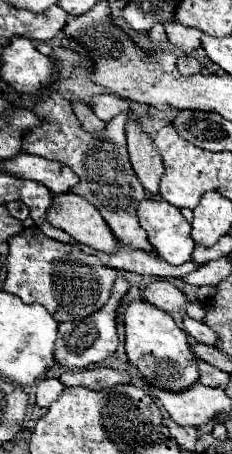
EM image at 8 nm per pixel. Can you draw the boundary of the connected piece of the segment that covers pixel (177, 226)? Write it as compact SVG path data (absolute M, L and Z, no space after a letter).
M161 196L145 198L137 208L143 230L159 256L169 264L191 262L195 242L191 240L191 224L181 216L179 208L167 204Z

